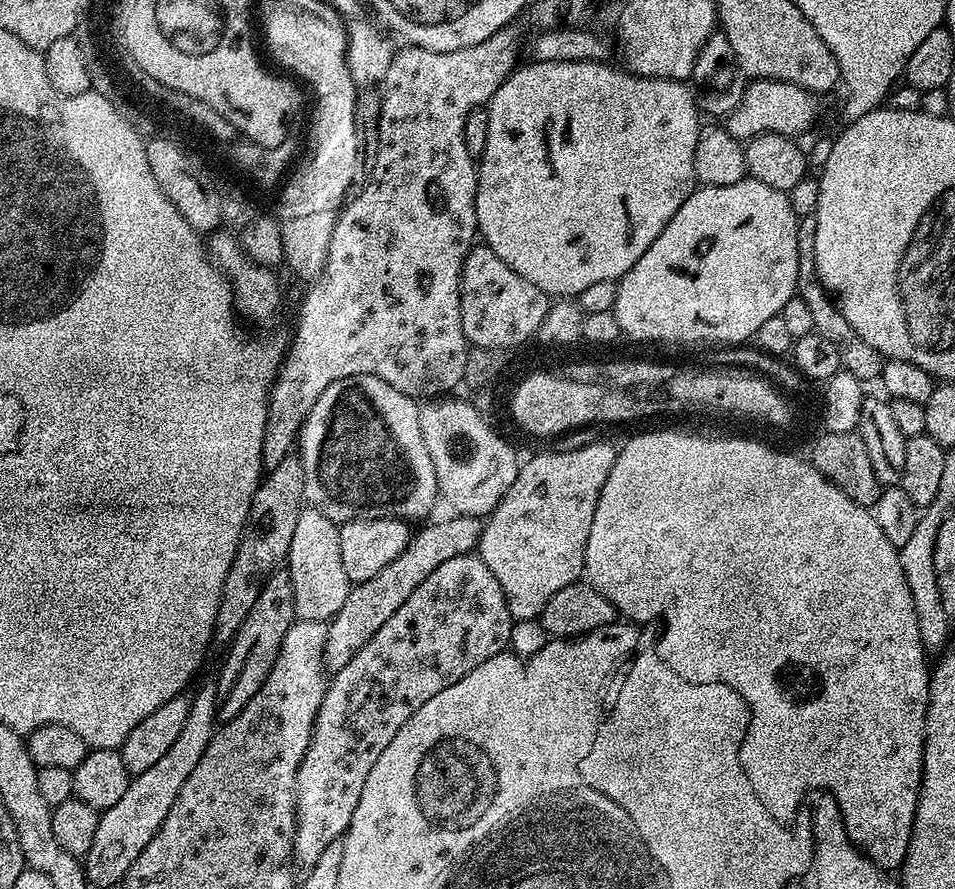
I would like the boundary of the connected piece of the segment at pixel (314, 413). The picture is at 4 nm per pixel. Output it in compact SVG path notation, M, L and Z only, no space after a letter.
M351 376L328 384L306 414L298 433L305 501L338 525L348 520L373 520L383 516L409 522L428 518L423 516L431 514L440 490L434 463L422 438L419 414L420 408L413 397L394 390L394 386L382 382L382 378Z

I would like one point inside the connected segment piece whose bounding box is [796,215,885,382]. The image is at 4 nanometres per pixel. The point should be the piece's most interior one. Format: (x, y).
(857, 357)

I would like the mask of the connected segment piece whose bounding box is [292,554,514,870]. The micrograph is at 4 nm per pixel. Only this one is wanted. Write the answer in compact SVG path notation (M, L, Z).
M476 554L450 558L450 562L442 562L442 566L438 566L438 570L398 606L386 626L382 626L382 630L342 666L342 670L331 673L322 706L318 706L310 746L296 771L296 833L292 839L292 859L297 865L301 864L301 869L314 867L318 858L322 858L322 850L347 832L350 818L354 818L354 810L358 810L358 798L362 798L366 777L382 750L390 746L394 734L398 734L398 730L406 726L408 719L423 704L430 702L438 690L446 690L446 686L470 674L474 666L482 666L486 658L505 651L509 647L513 623L502 586L498 586L498 578L494 578L490 566Z

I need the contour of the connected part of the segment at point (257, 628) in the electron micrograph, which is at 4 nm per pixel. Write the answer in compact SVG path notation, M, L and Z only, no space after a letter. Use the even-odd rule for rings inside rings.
M278 570L270 578L266 578L266 586L262 586L262 594L250 606L250 614L246 614L246 622L238 626L236 637L227 645L228 653L224 656L224 665L217 682L216 719L223 722L233 720L237 714L258 694L262 682L266 682L266 674L270 674L270 666L274 666L274 658L278 658L278 650L282 646L282 638L286 638L286 630L296 623L294 610L294 590L290 586L287 571Z

